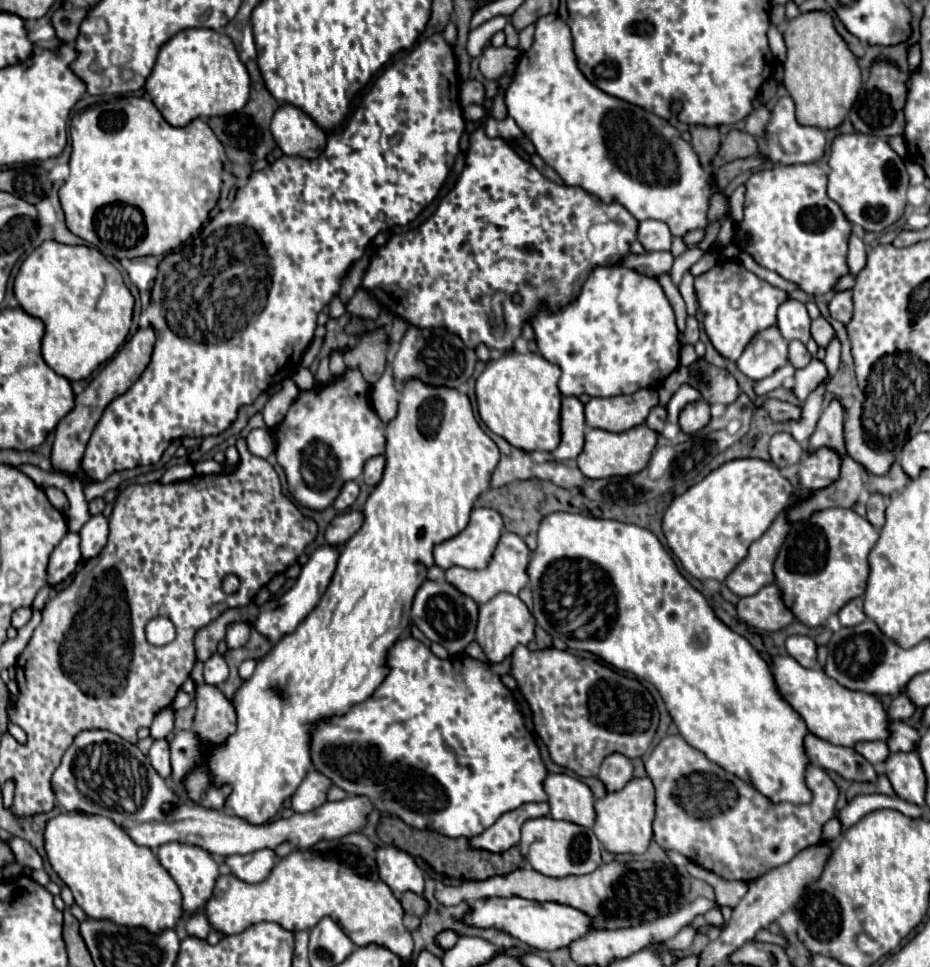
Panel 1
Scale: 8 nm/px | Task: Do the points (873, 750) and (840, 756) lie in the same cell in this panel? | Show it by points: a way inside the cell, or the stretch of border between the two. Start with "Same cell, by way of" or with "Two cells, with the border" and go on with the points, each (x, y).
Two cells, with the border (854, 748), (858, 753), (860, 753), (860, 755), (863, 755), (877, 769)

